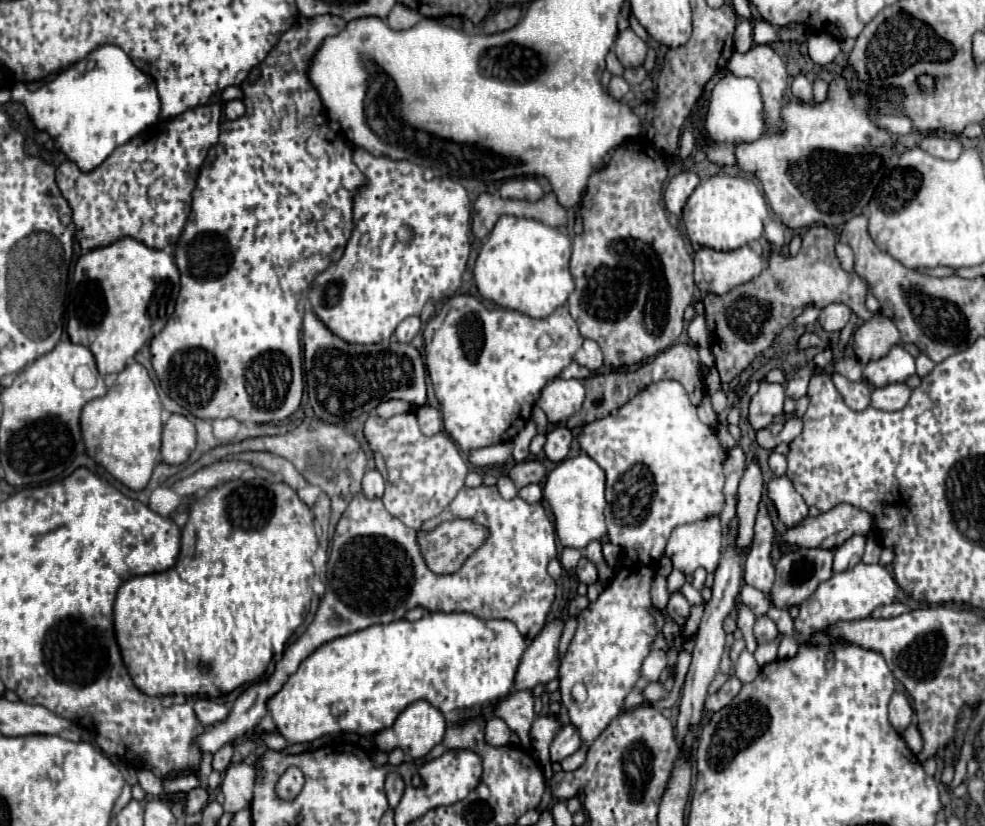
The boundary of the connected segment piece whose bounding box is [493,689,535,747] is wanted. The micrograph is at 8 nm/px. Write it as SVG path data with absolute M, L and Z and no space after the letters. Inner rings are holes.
M525 689L525 691L517 691L517 693L511 693L505 701L499 701L493 715L503 719L511 731L515 731L521 739L521 745L523 747L529 747L531 741L529 741L529 727L535 719L535 713L533 713L533 691Z

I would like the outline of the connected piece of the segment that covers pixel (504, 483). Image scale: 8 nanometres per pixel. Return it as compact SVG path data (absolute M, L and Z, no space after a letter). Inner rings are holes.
M499 477L497 489L499 489L503 499L515 499L517 497L517 489L515 489L515 485L513 485L513 481L509 477Z

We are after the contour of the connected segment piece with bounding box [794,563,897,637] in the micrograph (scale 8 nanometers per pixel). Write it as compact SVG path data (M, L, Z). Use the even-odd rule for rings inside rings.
M859 563L849 571L835 573L831 579L821 583L811 599L803 601L799 606L799 614L794 619L796 631L808 637L815 631L837 625L839 621L859 621L871 615L871 611L879 605L887 605L895 601L897 583L893 575L883 565L865 565Z

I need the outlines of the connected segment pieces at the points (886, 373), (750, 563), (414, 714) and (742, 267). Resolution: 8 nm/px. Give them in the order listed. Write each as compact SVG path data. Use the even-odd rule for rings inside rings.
M895 345L883 359L871 361L863 369L863 377L873 387L883 387L889 383L905 383L915 373L915 359L901 345Z
M761 503L755 523L755 537L753 547L745 559L745 583L763 591L765 595L771 595L771 587L775 583L775 567L771 561L775 541L775 529L771 523L771 517L767 513L767 507Z
M417 701L399 713L397 721L375 735L375 745L379 751L403 749L411 759L425 757L445 733L445 719L439 709L427 701Z
M701 247L693 253L695 285L701 293L723 295L761 273L761 255L749 247L717 251Z

